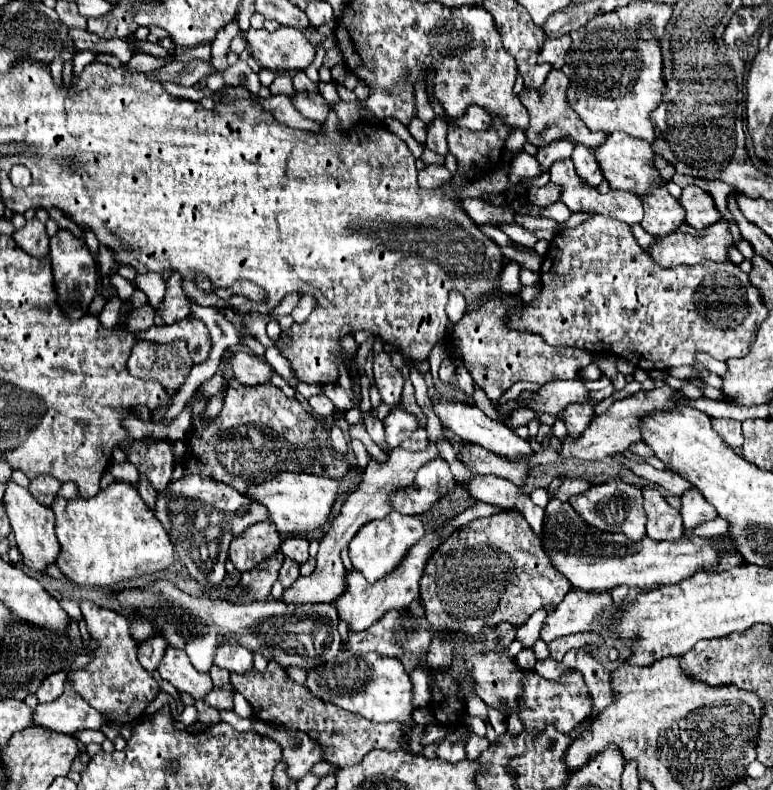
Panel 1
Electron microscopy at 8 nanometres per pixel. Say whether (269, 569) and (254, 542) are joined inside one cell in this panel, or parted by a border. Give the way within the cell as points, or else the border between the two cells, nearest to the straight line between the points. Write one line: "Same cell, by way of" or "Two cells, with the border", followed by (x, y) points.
Two cells, with the border (239, 574), (251, 571), (259, 563), (268, 559), (268, 556), (275, 555), (280, 548)

